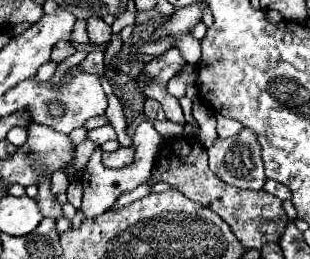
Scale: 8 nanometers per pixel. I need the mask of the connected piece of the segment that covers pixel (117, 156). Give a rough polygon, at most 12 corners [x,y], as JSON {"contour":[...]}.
{"contour":[[133,147],[103,153],[103,165],[111,169],[133,161]]}

